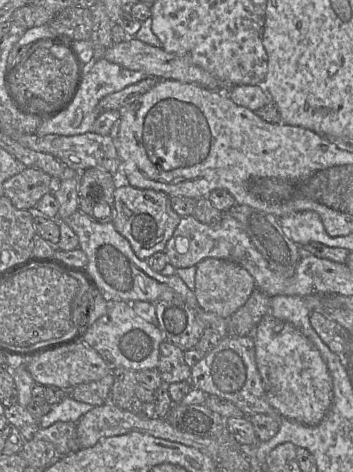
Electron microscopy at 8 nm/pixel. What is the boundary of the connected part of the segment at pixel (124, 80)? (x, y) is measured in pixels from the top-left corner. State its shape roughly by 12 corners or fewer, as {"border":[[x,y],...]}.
{"border":[[105,58],[84,70],[68,108],[40,136],[91,131],[104,97],[147,76]]}

